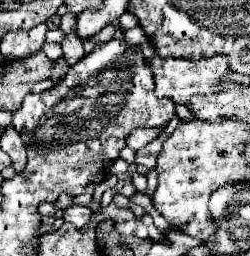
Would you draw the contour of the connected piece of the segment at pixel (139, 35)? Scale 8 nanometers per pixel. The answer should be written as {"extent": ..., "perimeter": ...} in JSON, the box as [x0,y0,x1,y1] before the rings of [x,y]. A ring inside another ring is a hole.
{"extent":[124,26,148,44],"perimeter":[[[136,26],[136,28],[132,28],[132,30],[126,30],[126,32],[124,32],[124,38],[126,38],[128,44],[142,44],[142,42],[148,40],[148,38],[146,38],[146,32],[144,32],[140,26]]]}

